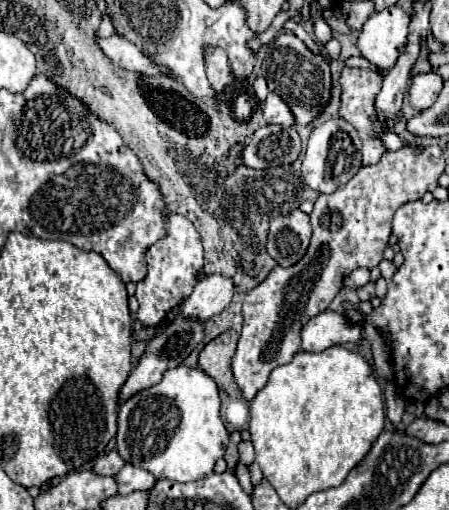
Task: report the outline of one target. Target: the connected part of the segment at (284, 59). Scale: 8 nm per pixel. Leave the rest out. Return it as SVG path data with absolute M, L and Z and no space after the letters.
M281 34L273 42L265 44L261 48L261 66L259 72L267 80L267 86L271 92L275 92L289 108L291 114L295 116L295 124L307 126L311 124L329 104L331 100L331 68L329 62L311 52L295 34Z

